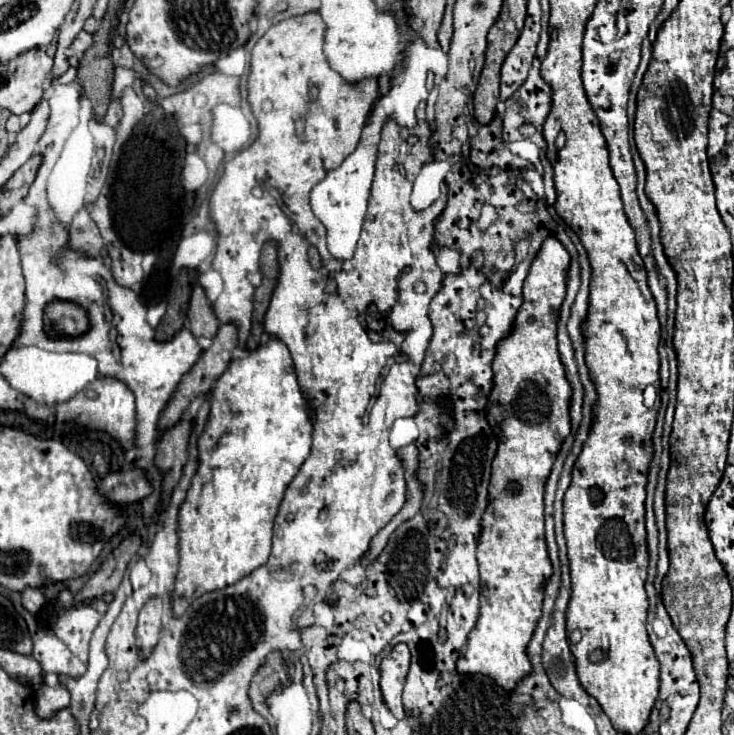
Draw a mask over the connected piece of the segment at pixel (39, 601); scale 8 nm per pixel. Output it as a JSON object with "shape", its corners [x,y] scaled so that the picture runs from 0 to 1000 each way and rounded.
{"shape":[[[34,800],[29,805],[29,819],[31,824],[42,833],[42,835],[50,835],[56,830],[56,824],[61,822],[61,811],[53,805],[53,803],[45,803],[45,800]]]}

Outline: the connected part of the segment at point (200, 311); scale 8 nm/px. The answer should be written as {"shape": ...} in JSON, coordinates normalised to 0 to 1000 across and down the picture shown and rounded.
{"shape":[[[274,389],[263,392],[257,422],[255,422],[255,435],[257,435],[257,449],[263,457],[290,460],[298,449],[298,435],[290,427],[290,419],[282,414],[282,403]]]}

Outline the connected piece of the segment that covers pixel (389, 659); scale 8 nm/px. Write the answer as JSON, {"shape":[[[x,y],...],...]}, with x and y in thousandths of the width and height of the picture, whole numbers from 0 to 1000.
{"shape":[[[538,876],[533,882],[533,887],[516,903],[519,944],[522,944],[527,963],[533,966],[533,971],[538,977],[552,974],[546,944],[549,944],[549,933],[552,933],[552,917],[557,912],[557,895],[560,895],[557,882],[552,876],[544,876],[544,879]]]}

